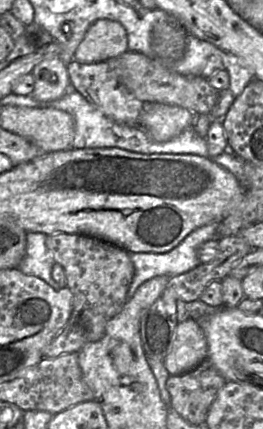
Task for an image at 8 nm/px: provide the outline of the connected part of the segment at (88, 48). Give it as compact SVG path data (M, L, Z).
M99 19L86 31L73 59L81 63L105 62L127 49L128 40L123 26L116 21Z

